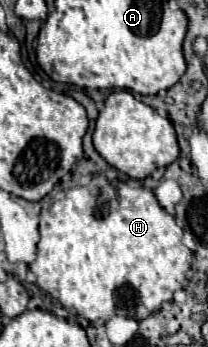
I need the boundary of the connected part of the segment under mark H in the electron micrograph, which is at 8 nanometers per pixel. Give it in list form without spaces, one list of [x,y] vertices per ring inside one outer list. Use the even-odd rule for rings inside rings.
[[[94,177],[90,185],[86,187],[74,187],[66,193],[64,199],[54,201],[54,205],[48,209],[48,215],[40,221],[40,241],[38,241],[38,257],[34,261],[34,275],[36,275],[36,285],[44,291],[50,293],[52,299],[60,301],[60,305],[64,309],[74,309],[78,315],[90,319],[90,321],[106,321],[114,315],[124,315],[130,317],[134,321],[142,321],[148,315],[152,315],[154,311],[158,311],[162,307],[162,303],[172,301],[174,291],[184,289],[186,285],[186,275],[190,271],[190,263],[192,263],[192,251],[182,243],[182,227],[176,223],[176,219],[172,215],[168,215],[160,205],[156,195],[150,189],[144,187],[128,187],[124,183],[120,185],[112,185],[108,179],[104,177]]]

